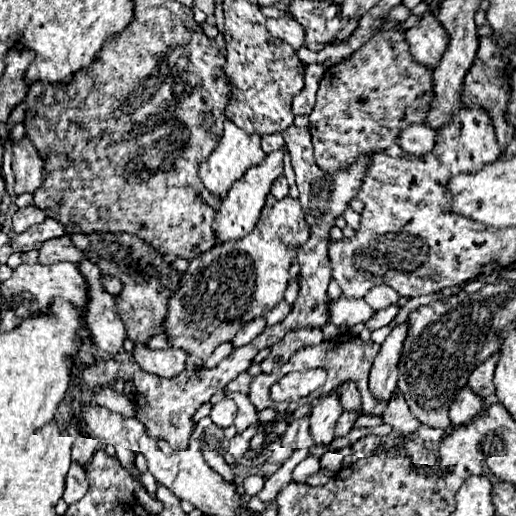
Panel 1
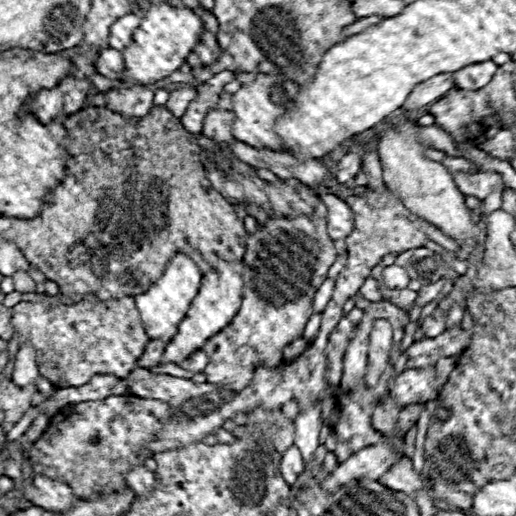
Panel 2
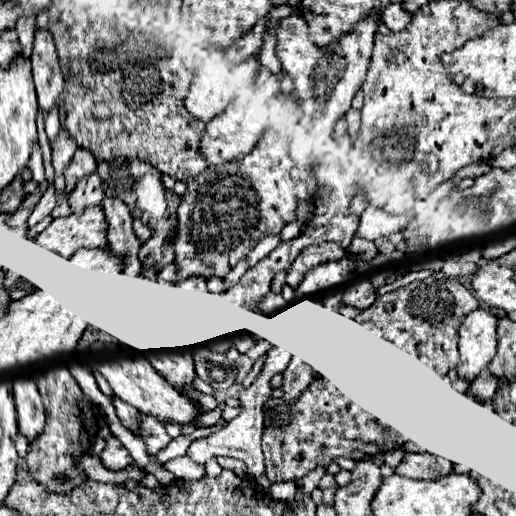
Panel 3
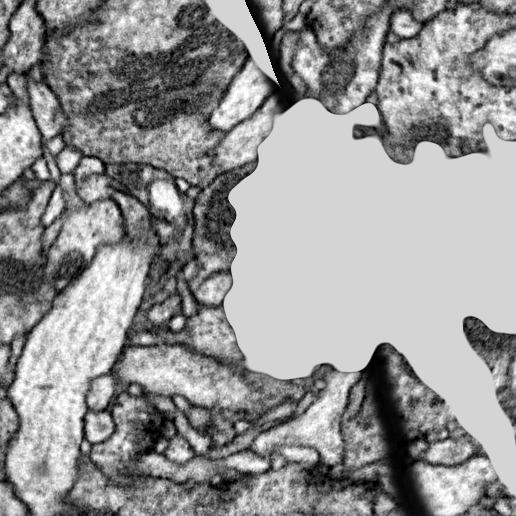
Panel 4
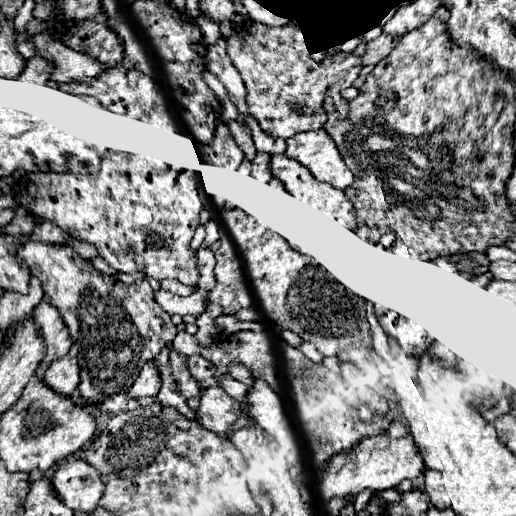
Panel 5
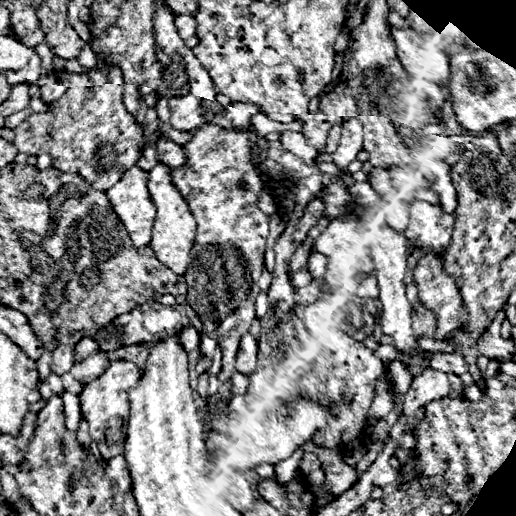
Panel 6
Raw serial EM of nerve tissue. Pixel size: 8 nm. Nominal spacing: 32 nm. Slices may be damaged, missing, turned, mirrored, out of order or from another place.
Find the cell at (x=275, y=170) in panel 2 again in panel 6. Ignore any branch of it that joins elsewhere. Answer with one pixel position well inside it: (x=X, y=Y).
(x=140, y=354)

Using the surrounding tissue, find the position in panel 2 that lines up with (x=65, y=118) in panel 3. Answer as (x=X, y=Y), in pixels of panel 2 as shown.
(x=161, y=110)

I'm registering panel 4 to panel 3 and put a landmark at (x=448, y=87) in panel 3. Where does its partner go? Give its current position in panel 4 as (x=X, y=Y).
(x=474, y=83)

